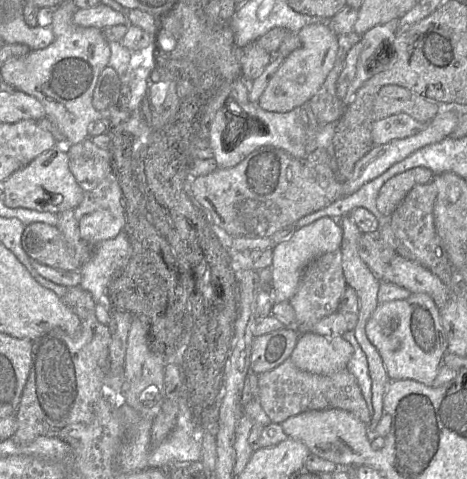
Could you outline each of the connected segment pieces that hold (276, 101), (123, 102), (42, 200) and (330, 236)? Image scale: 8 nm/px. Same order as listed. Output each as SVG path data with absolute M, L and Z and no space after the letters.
M328 23L307 25L298 35L301 47L285 58L257 102L266 111L285 113L307 105L335 65L339 46L338 36L330 29Z
M152 42L148 47L131 51L130 62L125 77L122 78L121 96L117 105L121 109L128 109L128 111L140 111L141 101L146 93L148 85L148 77L152 70L156 67L156 46Z
M57 144L12 173L3 184L2 199L5 205L56 214L77 207L83 200L83 191L69 168L68 145Z
M323 217L297 229L289 239L272 249L273 261L270 267L272 272L270 292L272 293L275 303L290 301L297 291L302 275L308 264L325 253L339 250L342 237L343 231L339 219Z

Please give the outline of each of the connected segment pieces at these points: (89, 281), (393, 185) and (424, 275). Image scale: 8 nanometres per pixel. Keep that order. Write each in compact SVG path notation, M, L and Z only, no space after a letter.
M125 231L98 244L91 258L80 268L80 287L99 302L106 295L111 280L126 266L131 245Z
M414 168L392 177L379 191L376 201L378 211L390 218L399 203L415 186L432 181L434 175L428 168Z
M398 254L387 266L382 281L396 284L411 293L425 293L434 300L438 308L441 308L450 297L450 288L429 269Z

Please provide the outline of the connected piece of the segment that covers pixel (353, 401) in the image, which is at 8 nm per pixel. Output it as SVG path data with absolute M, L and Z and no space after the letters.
M288 359L275 369L258 375L260 404L271 423L282 424L287 419L308 411L342 409L353 413L367 426L371 417L356 377L347 369L332 375L316 375L298 369Z

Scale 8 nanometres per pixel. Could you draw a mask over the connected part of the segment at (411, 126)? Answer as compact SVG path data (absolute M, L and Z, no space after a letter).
M399 113L372 124L372 142L374 146L387 144L394 140L410 137L423 131L427 123L421 123L411 116Z

